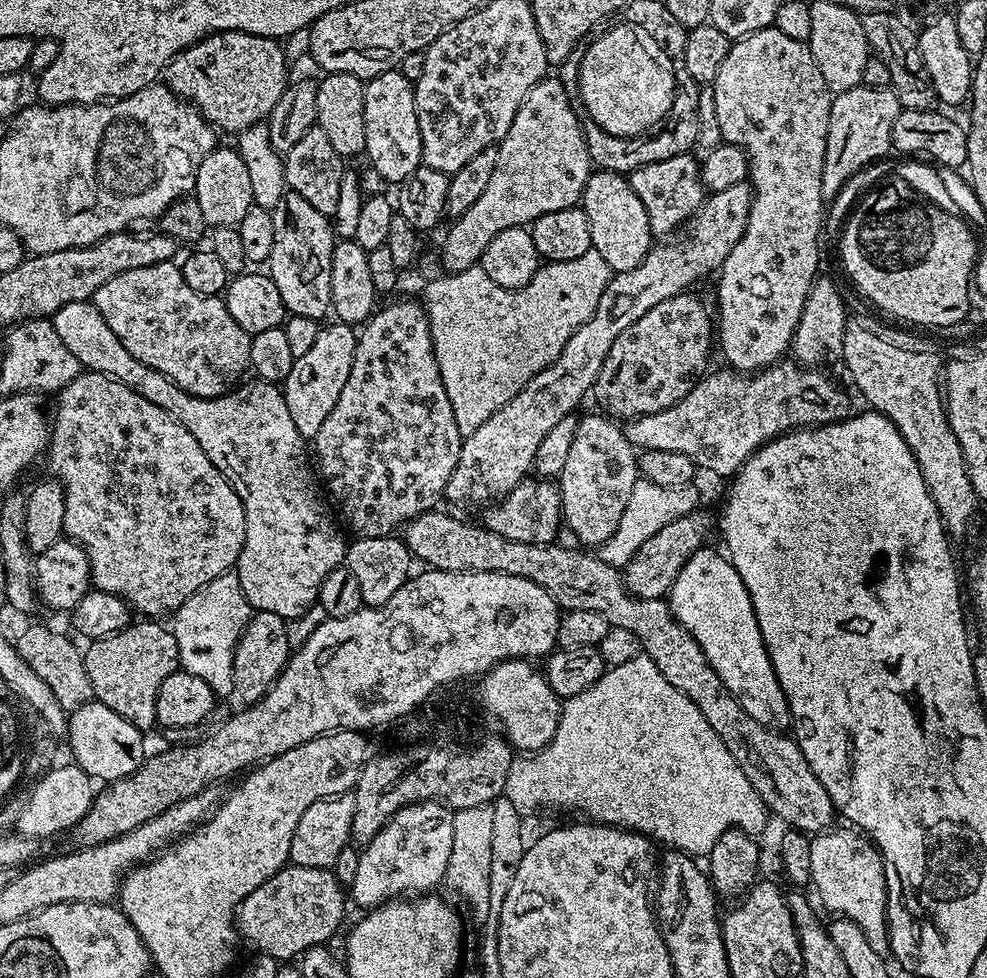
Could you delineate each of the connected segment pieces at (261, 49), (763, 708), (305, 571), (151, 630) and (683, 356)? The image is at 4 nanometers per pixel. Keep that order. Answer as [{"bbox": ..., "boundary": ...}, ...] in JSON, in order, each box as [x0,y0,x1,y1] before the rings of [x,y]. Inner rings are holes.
[{"bbox":[167,32,285,133],"boundary":[[[213,32],[168,61],[167,83],[179,89],[217,129],[239,133],[257,119],[256,112],[262,111],[272,98],[283,90],[285,93],[284,56],[276,44],[271,36]]]},{"bbox":[666,548,792,730],"boundary":[[[700,548],[688,556],[670,581],[666,593],[672,616],[698,642],[710,666],[736,696],[736,701],[750,718],[773,730],[779,724],[791,725],[792,716],[782,686],[774,674],[774,666],[758,630],[758,618],[750,602],[750,594],[727,555],[712,548]]]},{"bbox":[50,300,346,618],"boundary":[[[87,300],[62,306],[50,319],[54,330],[58,330],[58,338],[66,342],[66,350],[70,350],[73,361],[80,363],[81,360],[85,369],[105,372],[121,380],[126,386],[135,388],[142,398],[169,412],[182,427],[194,434],[198,446],[206,450],[206,458],[210,458],[217,470],[232,483],[246,518],[244,545],[234,571],[249,605],[257,612],[273,612],[285,618],[298,615],[307,604],[315,605],[321,581],[330,570],[341,567],[346,556],[346,540],[340,537],[324,505],[321,489],[308,488],[308,484],[272,484],[272,480],[260,484],[260,476],[252,476],[256,484],[252,484],[252,480],[244,484],[244,480],[236,476],[236,468],[244,468],[244,464],[232,460],[232,452],[228,452],[228,444],[224,444],[224,440],[228,440],[228,424],[220,420],[220,396],[191,396],[166,378],[166,374],[138,362],[138,358],[122,346],[118,334],[106,326],[106,318],[102,318],[96,305]]]},{"bbox":[83,622,180,730],"boundary":[[[160,622],[129,623],[128,627],[101,640],[93,640],[83,649],[86,674],[90,678],[92,695],[100,703],[110,706],[114,714],[135,728],[147,730],[156,724],[156,690],[166,674],[177,671],[180,655],[174,634]]]},{"bbox":[594,290,714,413],"boundary":[[[685,290],[658,302],[614,338],[594,385],[594,396],[596,392],[597,398],[609,408],[609,413],[647,413],[652,396],[662,395],[666,388],[680,383],[695,368],[703,366],[708,346],[714,342],[714,320],[708,317],[707,306],[691,294]]]}]

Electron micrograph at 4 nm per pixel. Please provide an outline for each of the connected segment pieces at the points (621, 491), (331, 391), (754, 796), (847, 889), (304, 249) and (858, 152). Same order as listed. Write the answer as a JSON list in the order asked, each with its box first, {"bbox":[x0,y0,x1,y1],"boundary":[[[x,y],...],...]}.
[{"bbox":[558,416,638,545],"boundary":[[[580,416],[573,432],[573,441],[570,442],[569,453],[566,454],[565,465],[562,466],[558,475],[558,487],[560,490],[560,506],[562,520],[578,539],[581,545],[600,544],[605,545],[615,532],[620,516],[632,493],[632,488],[638,479],[638,456],[632,448],[633,441],[616,424],[611,424],[604,416]]]},{"bbox":[282,323,357,438],"boundary":[[[325,323],[319,329],[313,346],[306,354],[293,359],[290,374],[282,382],[286,410],[290,410],[294,426],[298,426],[298,434],[306,438],[315,438],[318,430],[322,430],[322,422],[326,422],[330,410],[334,410],[334,402],[338,402],[338,394],[342,392],[342,386],[346,384],[346,378],[350,374],[356,349],[357,333],[353,325],[331,323]]]},{"bbox":[559,654,768,854],"boundary":[[[633,654],[626,660],[613,663],[611,667],[596,676],[583,691],[577,693],[576,696],[567,697],[563,701],[559,720],[564,723],[564,728],[568,728],[568,724],[572,724],[572,728],[576,728],[576,716],[580,716],[580,732],[584,732],[584,728],[600,728],[600,732],[604,732],[604,744],[600,744],[600,740],[596,740],[596,752],[588,752],[588,760],[584,760],[584,756],[580,756],[580,764],[588,764],[588,768],[604,768],[604,776],[608,776],[608,780],[604,780],[604,788],[600,788],[600,792],[604,792],[604,800],[612,800],[612,814],[617,817],[621,816],[625,820],[621,820],[625,825],[631,826],[641,833],[651,834],[653,837],[661,836],[662,839],[670,843],[668,845],[673,849],[689,854],[711,853],[713,844],[726,828],[738,827],[747,836],[753,838],[759,837],[759,832],[767,830],[768,808],[764,805],[763,798],[752,789],[752,784],[748,781],[747,774],[740,769],[739,762],[732,757],[732,752],[728,749],[729,745],[712,729],[710,722],[706,722],[702,710],[698,710],[698,706],[692,704],[691,698],[685,692],[680,692],[662,675],[658,666],[654,666],[654,662],[649,656]]]},{"bbox":[808,830,890,957],"boundary":[[[825,830],[811,837],[808,845],[810,854],[808,875],[811,887],[816,887],[821,902],[832,911],[832,914],[853,920],[862,930],[862,934],[866,934],[866,942],[870,942],[870,946],[874,946],[876,953],[887,957],[890,952],[888,890],[884,887],[882,857],[877,847],[859,831],[832,831]]]},{"bbox":[266,190,334,321],"boundary":[[[288,190],[271,209],[274,222],[274,246],[266,261],[267,275],[278,286],[285,309],[292,314],[310,316],[323,321],[329,315],[332,295],[330,294],[330,262],[334,243],[334,228],[329,217],[318,214],[306,198]]]},{"bbox":[822,87,902,198],"boundary":[[[891,87],[851,88],[837,92],[832,97],[830,126],[826,138],[826,158],[822,166],[822,192],[825,198],[836,196],[844,188],[844,183],[859,168],[867,166],[871,160],[884,156],[892,148],[892,127],[894,118],[902,110],[897,93]]]}]

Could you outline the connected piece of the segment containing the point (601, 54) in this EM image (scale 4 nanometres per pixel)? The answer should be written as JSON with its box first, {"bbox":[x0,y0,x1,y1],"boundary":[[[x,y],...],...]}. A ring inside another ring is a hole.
{"bbox":[578,22,676,136],"boundary":[[[619,22],[613,26],[609,32],[604,32],[588,49],[584,52],[584,57],[578,60],[578,85],[580,84],[580,100],[583,111],[590,114],[590,118],[594,122],[598,122],[598,126],[602,126],[602,130],[606,130],[612,136],[640,136],[643,132],[651,132],[657,124],[663,120],[665,114],[670,110],[670,102],[674,102],[674,90],[676,89],[676,74],[674,71],[673,61],[669,60],[666,54],[662,54],[662,50],[658,50],[658,46],[654,43],[654,38],[650,38],[650,34],[642,34],[642,30],[632,27],[627,22]]]}

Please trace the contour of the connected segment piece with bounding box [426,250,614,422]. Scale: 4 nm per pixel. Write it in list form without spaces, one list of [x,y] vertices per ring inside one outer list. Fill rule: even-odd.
[[[593,250],[578,258],[541,263],[532,279],[521,288],[498,286],[498,282],[493,282],[490,274],[478,266],[436,278],[436,288],[440,288],[440,292],[432,292],[432,296],[452,296],[452,304],[436,304],[436,308],[426,310],[432,326],[432,351],[436,353],[442,382],[452,380],[448,372],[456,372],[456,364],[468,364],[468,380],[472,380],[472,388],[480,388],[480,420],[486,422],[541,370],[555,362],[578,326],[592,316],[602,290],[613,275],[606,258]]]

